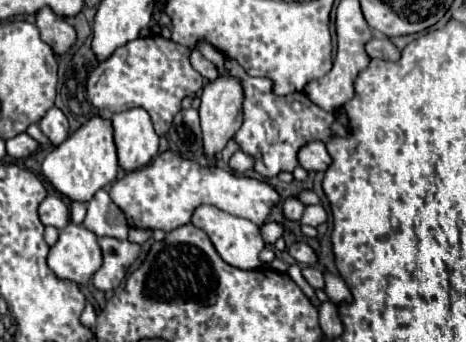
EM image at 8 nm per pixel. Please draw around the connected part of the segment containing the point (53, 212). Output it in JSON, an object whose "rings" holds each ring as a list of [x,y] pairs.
{"rings":[[[47,196],[39,206],[39,218],[45,226],[55,226],[59,230],[65,228],[69,224],[69,206],[65,204],[63,196]]]}

